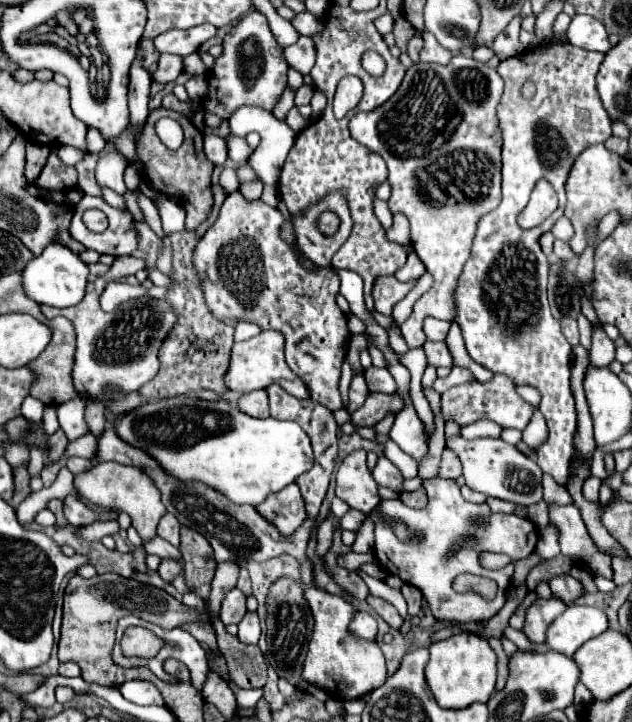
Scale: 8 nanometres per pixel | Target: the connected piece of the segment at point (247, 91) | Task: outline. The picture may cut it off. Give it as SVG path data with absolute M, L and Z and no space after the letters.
M253 10L247 16L243 16L239 24L233 26L233 30L225 36L223 54L217 58L213 74L209 78L209 96L203 100L203 108L221 118L229 118L239 106L259 106L265 110L273 110L279 94L283 92L287 84L287 68L289 66L287 66L287 60L283 58L283 48L275 42L275 36L271 34L267 18L261 12Z

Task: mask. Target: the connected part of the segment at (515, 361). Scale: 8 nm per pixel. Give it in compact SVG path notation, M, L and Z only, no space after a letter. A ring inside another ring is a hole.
M555 42L555 44L547 44L547 50L543 50L543 48L531 48L531 50L527 50L527 52L521 54L521 56L511 56L511 58L507 58L507 60L501 60L501 64L497 66L497 72L499 72L501 78L505 80L505 92L503 92L503 98L501 98L501 102L499 102L499 106L497 106L497 114L499 114L499 120L501 120L501 126L503 126L503 200L501 200L501 204L499 204L491 214L487 214L487 216L483 216L483 218L479 220L477 234L475 234L475 240L473 240L471 258L467 260L467 264L465 264L465 268L463 268L463 274L461 274L461 278L459 278L459 286L457 286L457 290L455 290L455 298L457 298L457 316L455 316L455 320L457 320L459 326L461 326L461 334L463 334L463 338L465 338L465 346L467 346L469 356L471 356L477 364L485 366L487 370L491 370L491 372L495 372L495 374L505 374L505 376L509 376L515 384L527 384L527 386L533 386L533 388L537 388L537 390L541 392L541 404L539 404L539 408L541 408L541 412L543 412L543 416L545 416L545 420L547 420L549 436L547 436L547 440L537 448L537 464L539 464L539 468L541 468L543 472L551 474L561 486L567 486L567 482L571 480L571 476L573 476L573 462L575 462L575 444L573 444L573 438L575 438L575 432L577 432L577 412L575 412L575 398L573 398L573 392L571 392L571 358L573 358L573 346L567 342L567 338L565 338L563 332L561 332L559 322L557 322L557 320L551 316L551 312L549 312L549 302L547 302L547 264L549 264L549 262L547 262L545 254L543 254L541 248L539 248L539 236L541 236L543 232L547 232L547 230L555 224L555 220L559 220L559 218L563 216L563 208L565 208L565 180L567 180L567 172L571 170L573 160L575 160L587 146L597 144L597 142L605 142L605 140L611 136L611 120L609 120L605 108L601 106L599 94L597 94L597 90L595 90L595 74L597 74L599 70L603 58L605 58L605 54L595 54L595 52L589 52L589 50L579 50L577 46L573 46L572 44L569 44L569 42ZM527 83L532 83L535 87L535 93L531 97L521 96L521 92L519 92L519 90ZM539 178L547 178L547 180L553 184L553 188L555 188L557 194L559 194L559 208L557 208L557 210L555 210L541 226L531 228L531 230L523 230L523 228L519 228L519 224L517 224L517 216L519 216L519 212L527 206L529 194L531 194L531 190L533 190L533 186L535 186L535 182L537 182Z

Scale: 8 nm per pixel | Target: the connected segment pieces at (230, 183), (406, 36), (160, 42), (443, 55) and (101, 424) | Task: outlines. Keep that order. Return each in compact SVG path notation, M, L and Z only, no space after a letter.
M225 168L223 174L221 174L221 178L219 178L219 184L221 184L221 186L227 190L227 194L229 194L229 192L235 190L235 180L237 180L237 178L235 178L235 170L233 170L233 168Z
M397 18L395 26L393 26L393 36L395 36L395 44L399 46L401 52L407 50L407 42L413 38L415 28L411 24L405 22L405 18Z
M209 24L193 26L189 30L169 30L167 34L159 34L159 38L155 38L155 48L159 52L189 56L189 54L197 52L197 48L203 42L213 38L215 32L217 32L217 28L209 26Z
M423 32L423 48L421 48L421 60L423 62L435 62L435 64L447 64L453 58L453 52L439 46L435 36L431 32Z
M87 400L87 408L85 408L85 422L89 426L89 430L99 436L105 430L105 406L101 402L95 400Z

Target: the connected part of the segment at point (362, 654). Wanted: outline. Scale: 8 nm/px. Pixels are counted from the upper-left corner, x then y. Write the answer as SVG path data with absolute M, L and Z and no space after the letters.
M307 588L305 598L311 606L315 628L313 638L309 642L306 659L303 663L301 678L317 688L329 692L331 698L341 701L363 698L371 690L379 688L387 678L385 658L377 642L359 642L347 626L351 624L351 614L355 614L355 606L349 604L343 596L329 594L321 588Z

